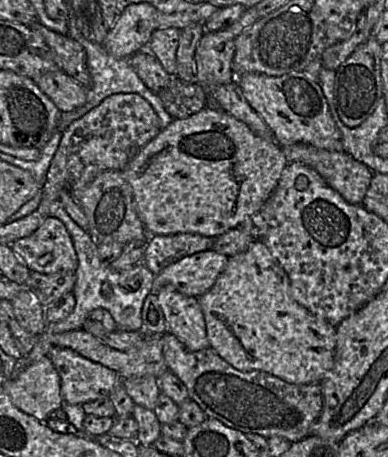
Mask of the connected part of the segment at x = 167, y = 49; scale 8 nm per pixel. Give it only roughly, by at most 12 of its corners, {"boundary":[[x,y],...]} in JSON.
{"boundary":[[156,29],[147,45],[175,76],[181,30]]}

